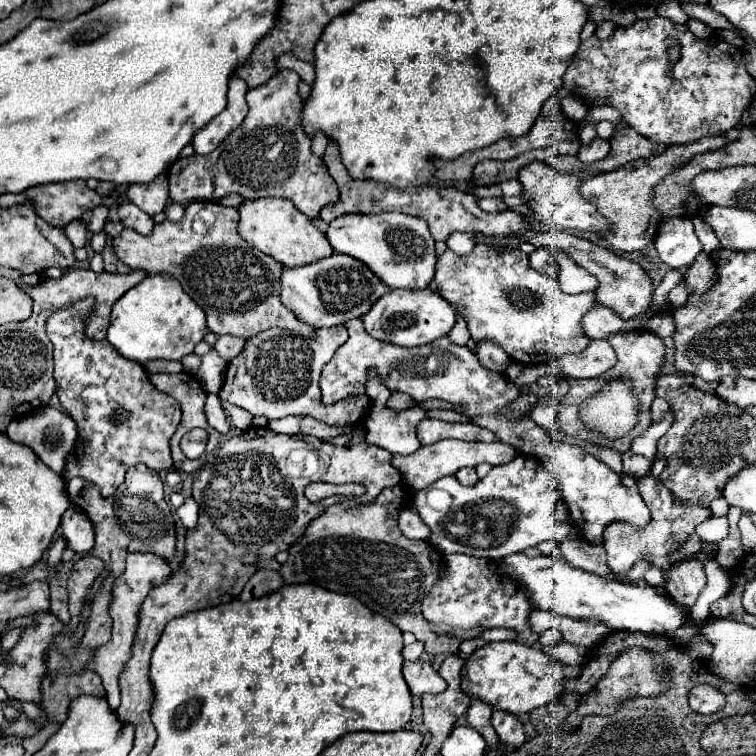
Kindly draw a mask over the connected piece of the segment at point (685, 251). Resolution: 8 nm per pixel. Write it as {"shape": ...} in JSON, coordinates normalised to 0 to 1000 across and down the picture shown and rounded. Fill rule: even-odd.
{"shape":[[[882,287],[877,290],[869,311],[866,329],[877,348],[890,356],[911,353],[927,335],[927,321],[917,306],[917,295],[909,287]]]}

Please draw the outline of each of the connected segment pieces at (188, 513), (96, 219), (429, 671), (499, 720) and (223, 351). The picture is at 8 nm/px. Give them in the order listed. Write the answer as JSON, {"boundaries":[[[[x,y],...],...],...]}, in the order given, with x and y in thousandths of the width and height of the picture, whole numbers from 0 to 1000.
{"boundaries":[[[[253,657],[245,660],[245,665],[234,673],[234,681],[237,681],[237,687],[242,689],[242,694],[247,700],[258,697],[261,694],[261,665]]],[[[131,271],[131,274],[126,274],[123,279],[112,282],[112,287],[107,287],[107,292],[112,295],[112,300],[115,300],[120,308],[131,308],[131,306],[136,303],[136,298],[139,298],[142,282],[144,282],[144,279],[142,279],[142,274]]],[[[557,872],[536,874],[533,877],[533,896],[536,896],[536,901],[538,901],[546,919],[583,917],[591,909],[586,896],[578,888],[573,888],[570,877],[562,877]]],[[[655,938],[655,940],[652,940],[652,948],[649,948],[649,959],[652,959],[655,970],[660,972],[660,978],[663,978],[671,988],[684,991],[684,988],[689,988],[689,985],[694,983],[692,959],[689,959],[689,954],[687,954],[681,946]]],[[[295,443],[288,447],[283,460],[291,472],[303,479],[316,468],[316,462],[321,462],[321,454],[324,454],[324,448],[319,448],[319,446]]]]}

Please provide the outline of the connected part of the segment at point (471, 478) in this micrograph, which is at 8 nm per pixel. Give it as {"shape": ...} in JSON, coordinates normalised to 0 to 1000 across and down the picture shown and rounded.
{"shape":[[[615,618],[615,620],[610,620],[610,623],[604,623],[602,626],[602,631],[604,631],[604,636],[610,639],[610,642],[615,642],[615,644],[626,644],[626,642],[631,642],[634,639],[634,631],[631,631],[631,626],[628,626],[628,620],[623,618]]]}

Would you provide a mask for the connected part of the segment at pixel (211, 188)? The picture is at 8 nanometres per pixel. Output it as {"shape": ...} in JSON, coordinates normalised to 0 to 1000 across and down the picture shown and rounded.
{"shape":[[[374,91],[356,104],[356,110],[329,118],[329,149],[324,160],[298,181],[279,205],[253,205],[226,218],[221,231],[224,261],[239,271],[250,266],[292,263],[303,255],[313,255],[324,263],[377,261],[409,290],[422,287],[430,271],[446,269],[446,245],[435,234],[425,208],[414,205],[411,184],[398,165],[401,134],[393,123],[396,107],[390,94]]]}

